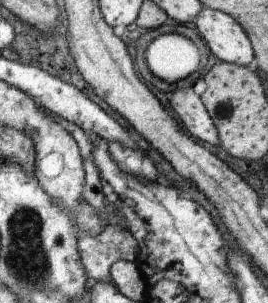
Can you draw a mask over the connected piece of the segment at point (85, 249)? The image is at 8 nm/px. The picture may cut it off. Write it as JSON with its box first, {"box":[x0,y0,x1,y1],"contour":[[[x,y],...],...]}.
{"box":[78,225,139,283],"contour":[[[112,225],[106,226],[106,229],[100,235],[88,235],[86,233],[86,235],[82,235],[81,239],[82,241],[78,243],[81,262],[85,266],[88,279],[95,281],[106,281],[106,283],[113,281],[110,268],[114,265],[114,262],[123,258],[133,258],[139,250],[137,241],[130,232],[127,230],[120,231],[120,229],[112,227]]]}

